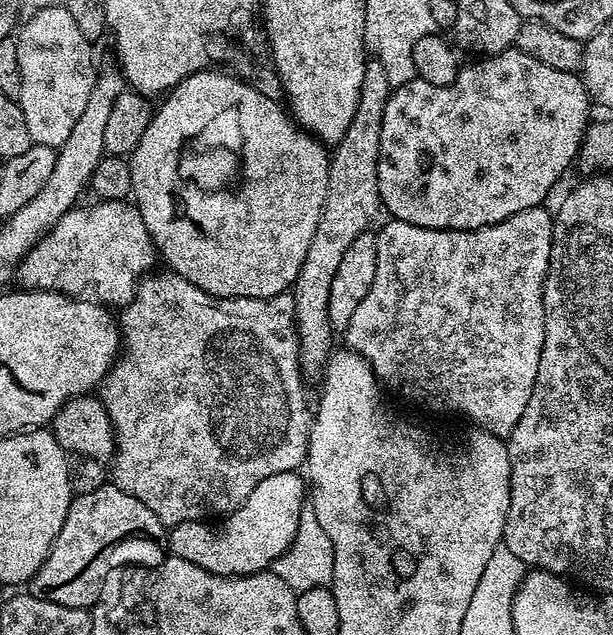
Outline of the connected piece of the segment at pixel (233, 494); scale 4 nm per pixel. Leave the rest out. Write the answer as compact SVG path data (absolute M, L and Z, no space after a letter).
M151 273L140 282L135 297L122 308L123 316L117 322L125 340L121 357L111 364L101 384L101 398L115 426L115 453L113 456L113 482L125 493L137 497L141 505L149 505L162 521L164 528L178 523L193 523L208 517L226 517L246 501L249 493L273 473L285 473L304 466L309 438L309 411L303 408L303 379L299 361L299 334L295 332L295 297L284 293L268 299L218 299L177 274Z

